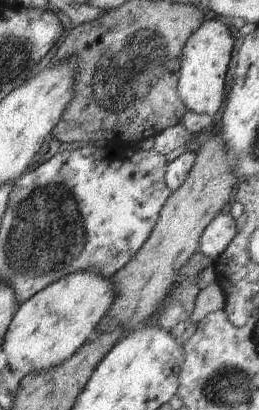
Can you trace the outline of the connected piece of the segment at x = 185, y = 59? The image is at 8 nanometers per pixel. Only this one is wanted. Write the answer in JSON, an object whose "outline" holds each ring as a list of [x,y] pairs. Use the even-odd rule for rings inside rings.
{"outline":[[[204,20],[200,28],[186,41],[181,56],[177,90],[188,111],[213,117],[224,106],[225,76],[230,68],[234,44],[232,30],[220,20]]]}

